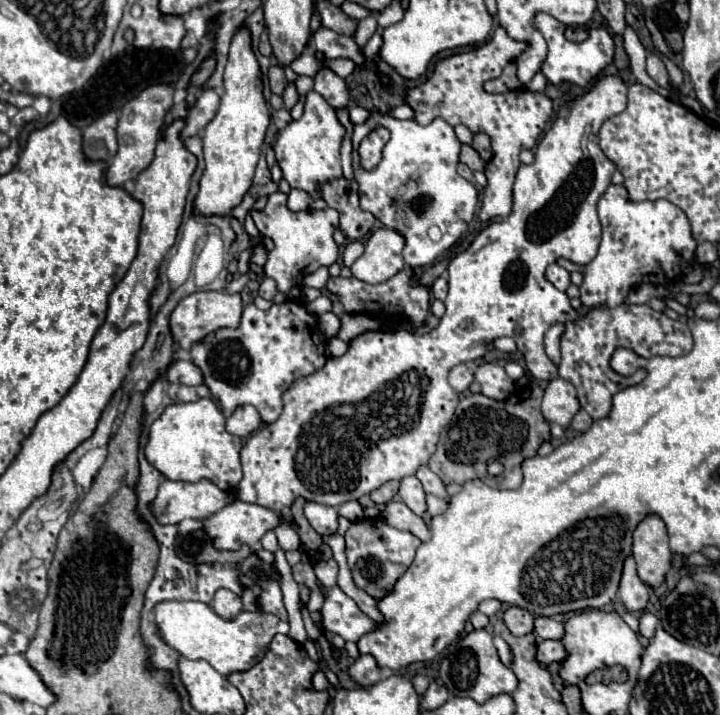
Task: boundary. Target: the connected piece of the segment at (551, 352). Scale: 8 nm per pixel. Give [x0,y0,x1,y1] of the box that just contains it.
[545,323,563,365]

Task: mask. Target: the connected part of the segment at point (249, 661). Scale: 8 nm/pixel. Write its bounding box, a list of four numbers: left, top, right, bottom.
[155,601,289,677]

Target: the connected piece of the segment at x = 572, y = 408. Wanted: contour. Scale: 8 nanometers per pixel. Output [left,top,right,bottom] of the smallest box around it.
[541,377,579,427]

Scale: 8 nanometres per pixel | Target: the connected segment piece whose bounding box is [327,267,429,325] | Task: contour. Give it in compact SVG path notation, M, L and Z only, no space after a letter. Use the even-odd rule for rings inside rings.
M405 267L401 273L397 273L395 277L391 277L385 283L379 283L379 285L369 285L355 277L349 277L349 279L329 277L327 289L339 297L339 301L343 303L347 313L373 313L377 307L387 307L387 309L393 309L397 315L411 319L413 325L423 325L423 321L429 313L429 293L425 287L415 283L413 271L409 267Z

